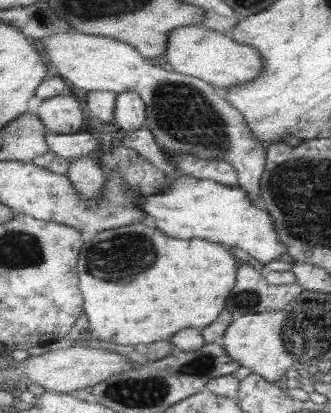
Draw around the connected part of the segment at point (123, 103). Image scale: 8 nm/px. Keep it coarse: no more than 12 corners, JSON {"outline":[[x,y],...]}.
{"outline":[[139,93],[117,94],[115,124],[125,133],[147,123]]}

